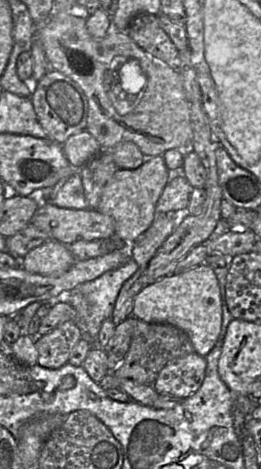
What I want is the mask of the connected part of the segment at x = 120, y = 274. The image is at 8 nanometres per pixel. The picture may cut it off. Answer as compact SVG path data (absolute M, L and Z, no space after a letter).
M132 258L124 265L109 270L91 281L83 282L72 290L81 293L88 302L89 315L85 320L85 330L94 344L102 322L112 316L122 285L138 268L139 266Z

